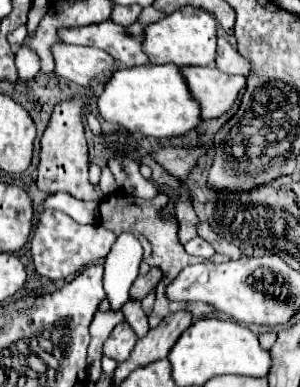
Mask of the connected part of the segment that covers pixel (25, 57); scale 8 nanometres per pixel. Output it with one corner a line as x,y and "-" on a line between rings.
20,47
16,51
16,67
20,79
30,79
36,77
40,71
40,57
36,51
30,53
30,47

